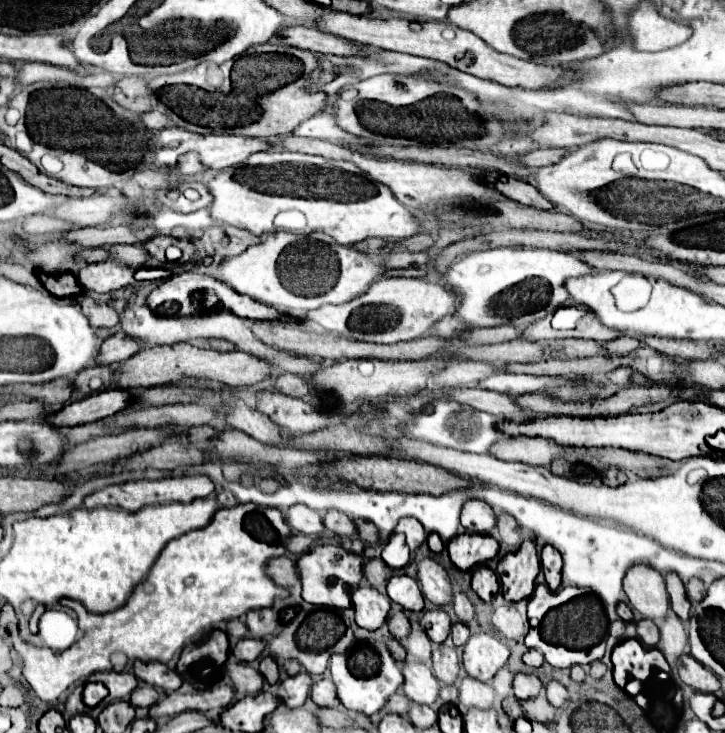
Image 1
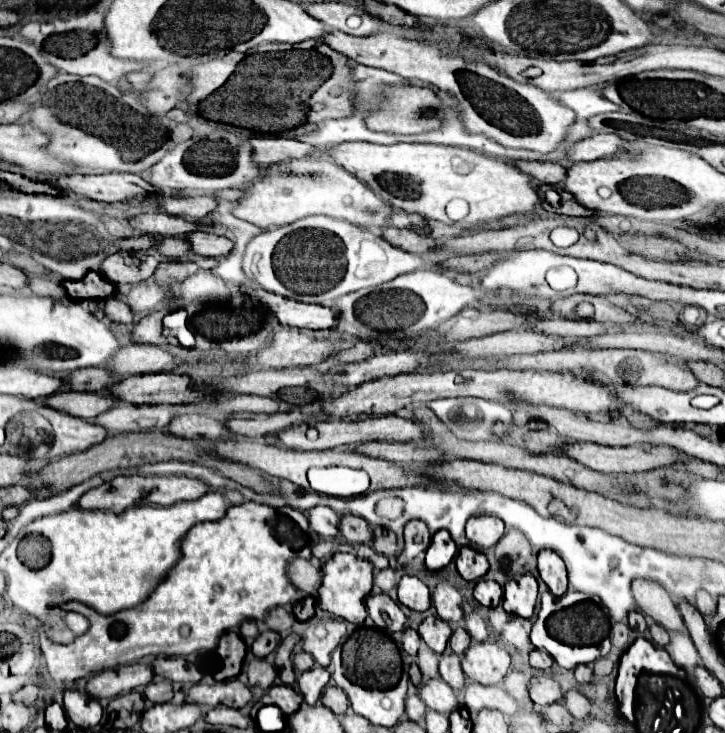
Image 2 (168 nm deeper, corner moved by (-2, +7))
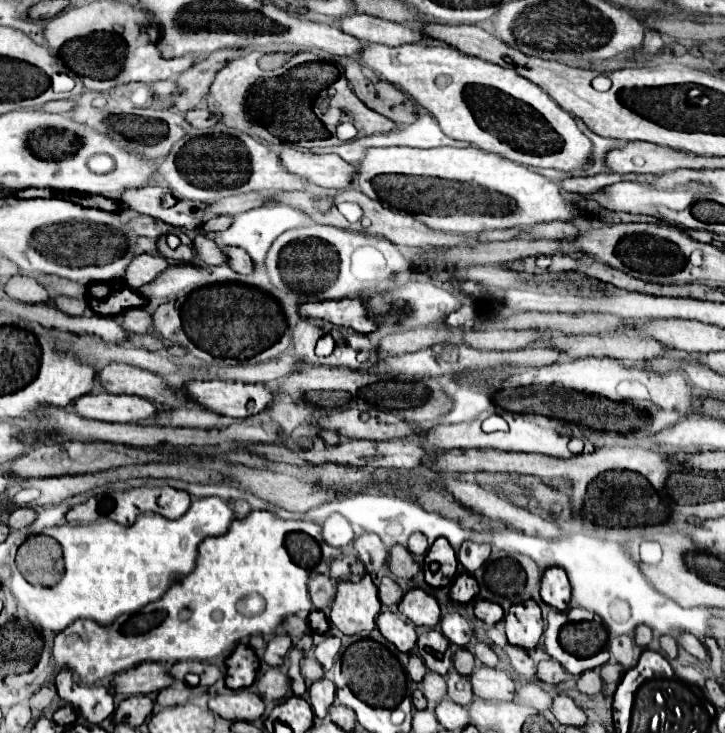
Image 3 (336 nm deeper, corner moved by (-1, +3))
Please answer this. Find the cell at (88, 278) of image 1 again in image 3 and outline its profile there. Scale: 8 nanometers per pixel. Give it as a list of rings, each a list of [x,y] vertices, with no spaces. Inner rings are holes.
[[[139,254],[131,260],[131,264],[125,270],[125,282],[135,290],[147,282],[151,282],[157,274],[161,274],[169,262],[161,256],[151,256],[151,254]]]

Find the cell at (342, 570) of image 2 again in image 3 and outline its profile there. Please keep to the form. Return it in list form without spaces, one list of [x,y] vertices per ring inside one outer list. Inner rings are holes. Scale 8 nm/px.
[[[369,574],[361,576],[361,580],[357,582],[337,582],[329,618],[343,634],[357,634],[363,630],[371,632],[375,628],[375,618],[379,612],[381,602],[377,598],[377,586],[373,584]]]

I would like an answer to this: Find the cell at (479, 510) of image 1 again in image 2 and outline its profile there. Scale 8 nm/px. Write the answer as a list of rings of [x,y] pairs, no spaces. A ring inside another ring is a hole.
[[[476,516],[466,524],[466,538],[478,552],[486,552],[504,534],[504,522],[492,516]]]

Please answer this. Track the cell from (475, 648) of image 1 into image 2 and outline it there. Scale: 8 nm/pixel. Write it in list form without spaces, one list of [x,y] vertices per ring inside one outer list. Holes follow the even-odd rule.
[[[472,642],[462,656],[462,670],[470,682],[496,686],[510,668],[510,654],[496,642]]]

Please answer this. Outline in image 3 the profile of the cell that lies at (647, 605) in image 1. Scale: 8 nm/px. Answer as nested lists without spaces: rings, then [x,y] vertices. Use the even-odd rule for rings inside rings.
[[[681,632],[681,634],[679,634],[679,638],[677,638],[677,644],[679,644],[679,646],[683,646],[683,648],[685,648],[689,654],[693,654],[695,658],[707,660],[707,650],[705,650],[703,642],[701,642],[701,640],[697,640],[693,634],[689,634],[689,632]]]

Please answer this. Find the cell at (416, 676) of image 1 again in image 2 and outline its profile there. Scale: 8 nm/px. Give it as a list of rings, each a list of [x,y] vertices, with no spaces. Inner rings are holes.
[[[428,680],[420,686],[418,696],[426,702],[428,708],[440,712],[440,714],[450,714],[460,708],[458,698],[450,686],[446,686],[442,680]]]

